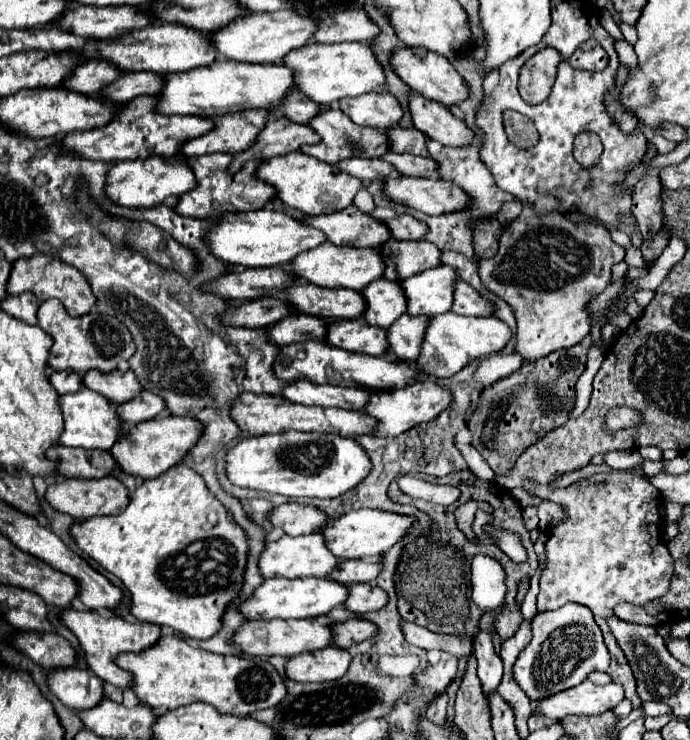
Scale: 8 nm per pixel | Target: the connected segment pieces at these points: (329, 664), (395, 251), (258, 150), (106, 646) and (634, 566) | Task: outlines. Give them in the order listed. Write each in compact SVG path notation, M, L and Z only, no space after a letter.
M336 645L324 647L322 651L290 657L286 663L286 677L302 683L334 681L340 679L352 663L352 655Z
M424 239L388 241L386 245L380 245L380 251L384 251L384 259L388 263L388 277L400 281L442 265L442 251Z
M274 119L266 123L262 135L258 135L258 143L250 147L250 151L242 151L242 155L234 155L230 169L238 171L244 167L248 159L272 159L278 155L286 155L298 151L302 145L320 143L320 135L310 131L310 125L298 125L290 119Z
M64 609L62 621L70 627L70 631L78 637L80 645L86 651L88 667L102 679L108 681L120 689L130 689L134 685L132 673L122 671L122 667L116 665L116 659L120 653L140 653L142 649L152 647L160 639L160 627L152 623L128 623L116 615L102 615L100 611L76 611L76 609Z
M634 467L634 469L626 469L626 471L610 471L610 473L600 473L591 476L590 478L582 479L578 482L571 484L567 488L550 487L549 485L540 485L534 483L534 481L524 482L524 489L533 496L535 494L535 486L545 486L542 489L542 498L549 499L558 505L564 507L566 511L566 519L562 519L556 527L552 527L548 531L548 541L546 541L546 569L542 573L542 579L540 579L540 593L538 593L538 599L536 599L536 605L538 605L538 613L542 611L554 611L566 603L580 603L580 605L586 605L596 617L602 617L602 619L608 619L612 613L614 613L614 607L620 605L620 603L630 603L634 607L642 607L646 605L648 601L652 599L658 599L662 597L668 587L670 587L670 579L672 579L672 573L674 573L674 567L672 567L672 555L668 553L668 547L664 545L664 517L660 513L660 505L662 505L662 497L660 497L660 491L648 481L646 473L642 471L642 467Z

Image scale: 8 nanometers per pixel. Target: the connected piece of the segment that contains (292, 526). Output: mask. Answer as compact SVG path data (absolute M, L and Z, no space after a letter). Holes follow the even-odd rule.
M284 503L272 511L270 521L274 527L280 527L286 535L308 535L316 529L326 527L328 515L312 505L302 503ZM304 531L304 533L298 533Z

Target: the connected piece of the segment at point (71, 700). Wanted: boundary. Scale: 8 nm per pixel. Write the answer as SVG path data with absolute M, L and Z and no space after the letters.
M80 667L50 671L48 685L50 685L52 693L74 711L92 709L104 699L102 681L94 675L90 677L90 673Z

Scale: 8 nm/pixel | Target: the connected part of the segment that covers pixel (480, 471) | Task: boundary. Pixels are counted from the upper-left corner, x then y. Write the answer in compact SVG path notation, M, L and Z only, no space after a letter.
M456 443L456 447L462 451L462 455L464 455L468 467L470 467L470 471L472 471L478 479L484 479L484 481L488 481L488 483L492 483L492 485L496 483L496 473L490 469L490 465L482 459L482 455L480 455L472 445L458 445L458 443Z

